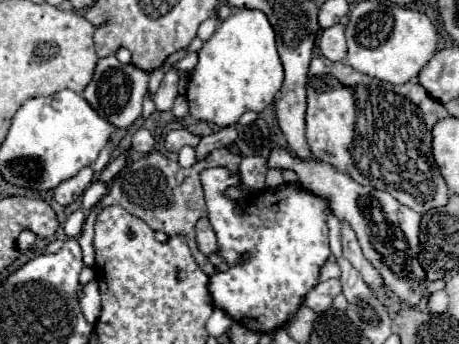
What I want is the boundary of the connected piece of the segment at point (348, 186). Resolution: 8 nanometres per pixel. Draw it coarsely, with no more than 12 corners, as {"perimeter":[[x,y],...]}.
{"perimeter":[[273,150],[347,220],[403,306],[425,296],[421,214],[321,160]]}

